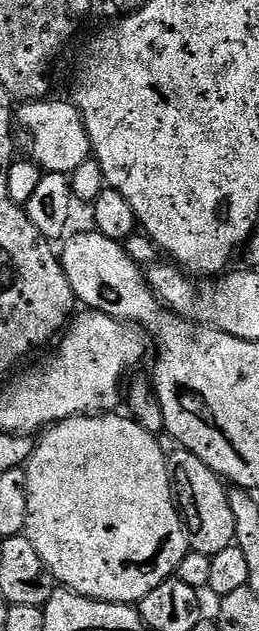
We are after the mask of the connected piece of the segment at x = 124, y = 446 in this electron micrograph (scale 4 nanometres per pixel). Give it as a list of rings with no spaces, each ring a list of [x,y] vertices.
[[[121,414],[76,415],[70,419],[64,419],[62,423],[53,424],[36,440],[33,454],[29,456],[28,463],[24,464],[27,477],[27,521],[23,534],[31,541],[31,545],[35,545],[35,553],[39,553],[43,565],[62,588],[74,591],[76,595],[82,595],[88,599],[98,599],[100,603],[137,605],[143,597],[147,597],[147,593],[151,593],[151,589],[176,576],[178,565],[191,548],[187,528],[181,518],[169,481],[167,453],[161,448],[160,438],[156,434],[153,436],[143,424],[136,423],[136,418],[128,419],[127,416]]]

